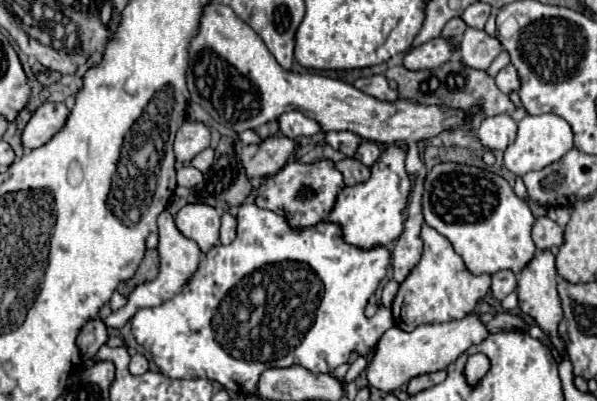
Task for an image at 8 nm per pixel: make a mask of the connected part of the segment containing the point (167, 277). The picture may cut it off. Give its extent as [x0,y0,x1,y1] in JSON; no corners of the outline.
[105,211,201,329]

